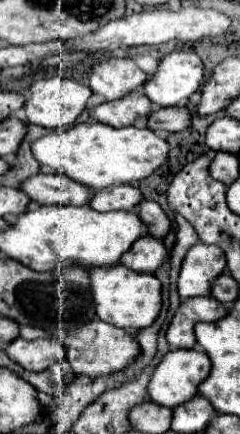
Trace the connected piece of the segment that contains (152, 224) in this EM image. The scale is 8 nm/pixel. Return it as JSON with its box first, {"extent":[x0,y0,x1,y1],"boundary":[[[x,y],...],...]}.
{"extent":[136,200,170,238],"boundary":[[[142,200],[136,206],[136,210],[138,210],[138,214],[140,214],[140,218],[146,224],[146,228],[148,228],[150,234],[154,234],[156,238],[164,238],[168,234],[170,220],[168,220],[168,216],[164,214],[164,210],[156,202]]]}

